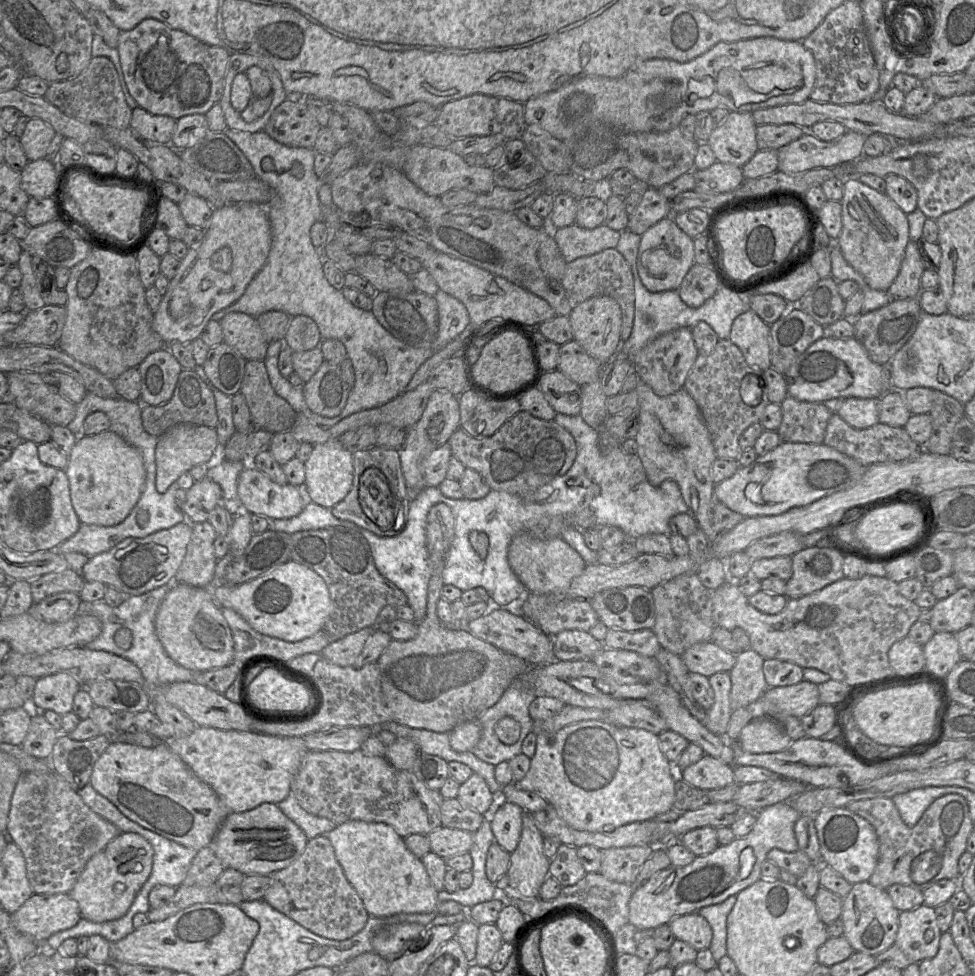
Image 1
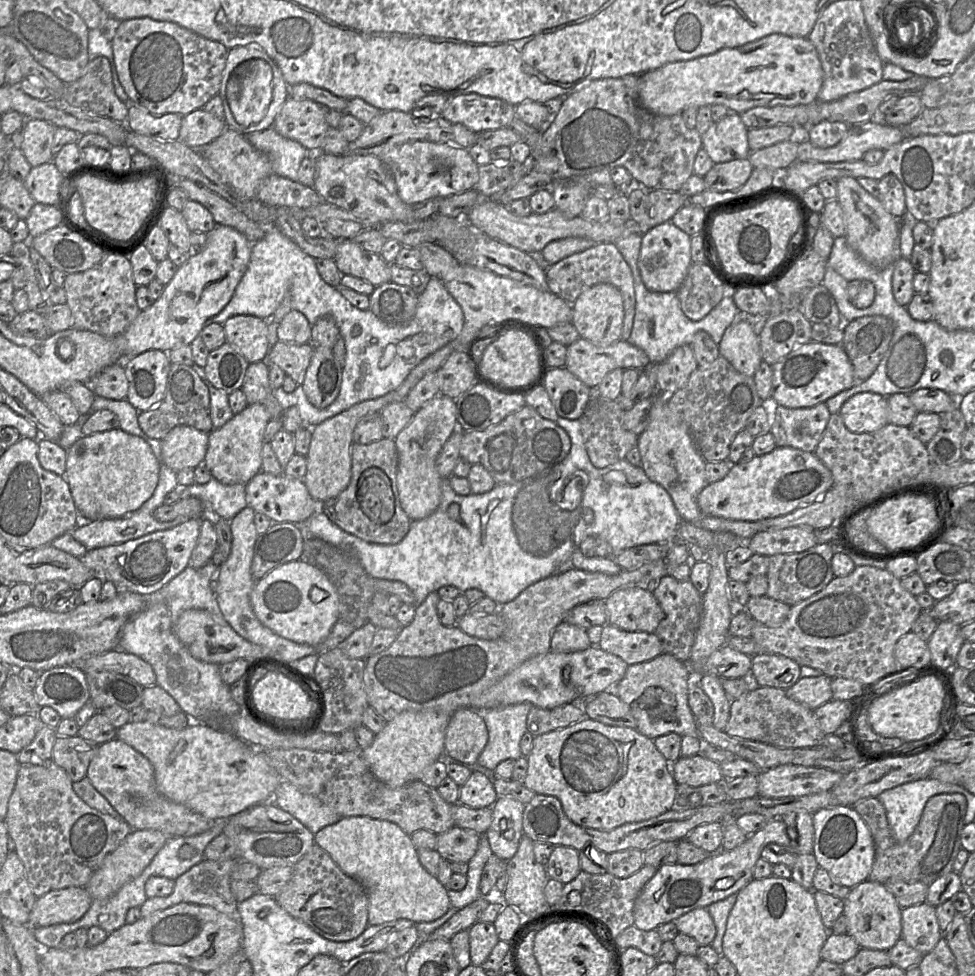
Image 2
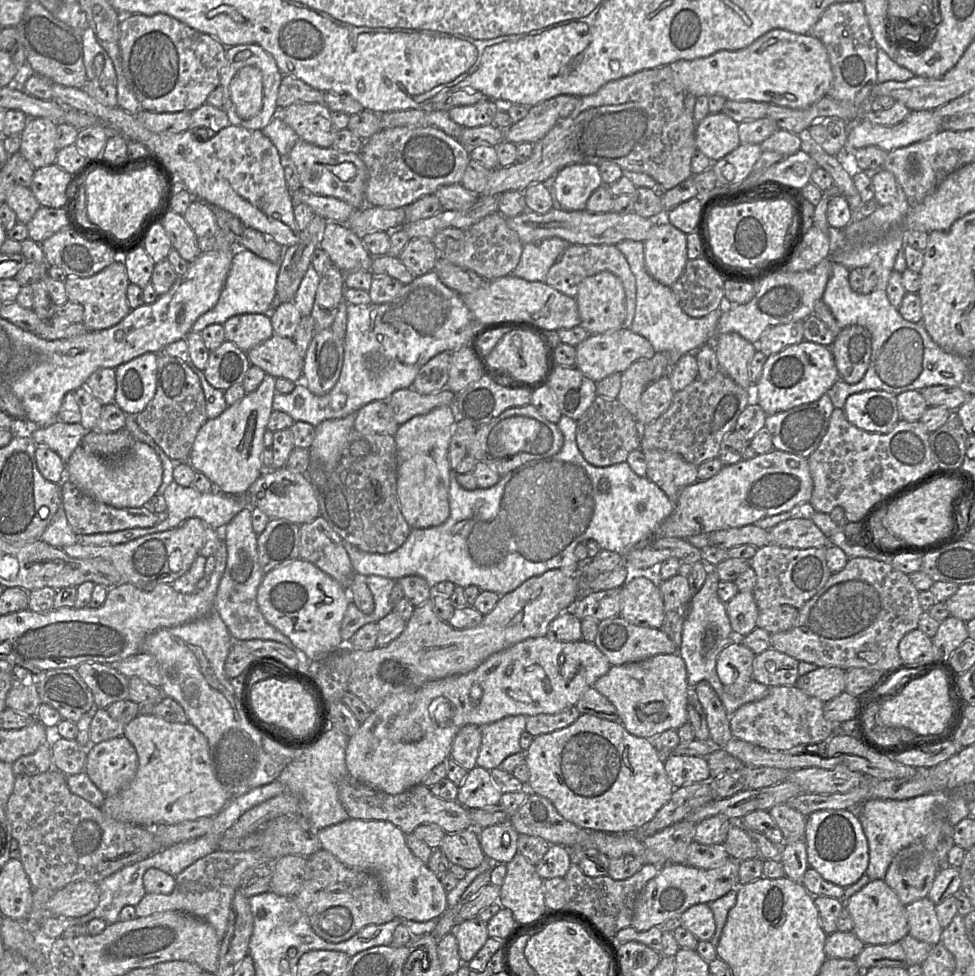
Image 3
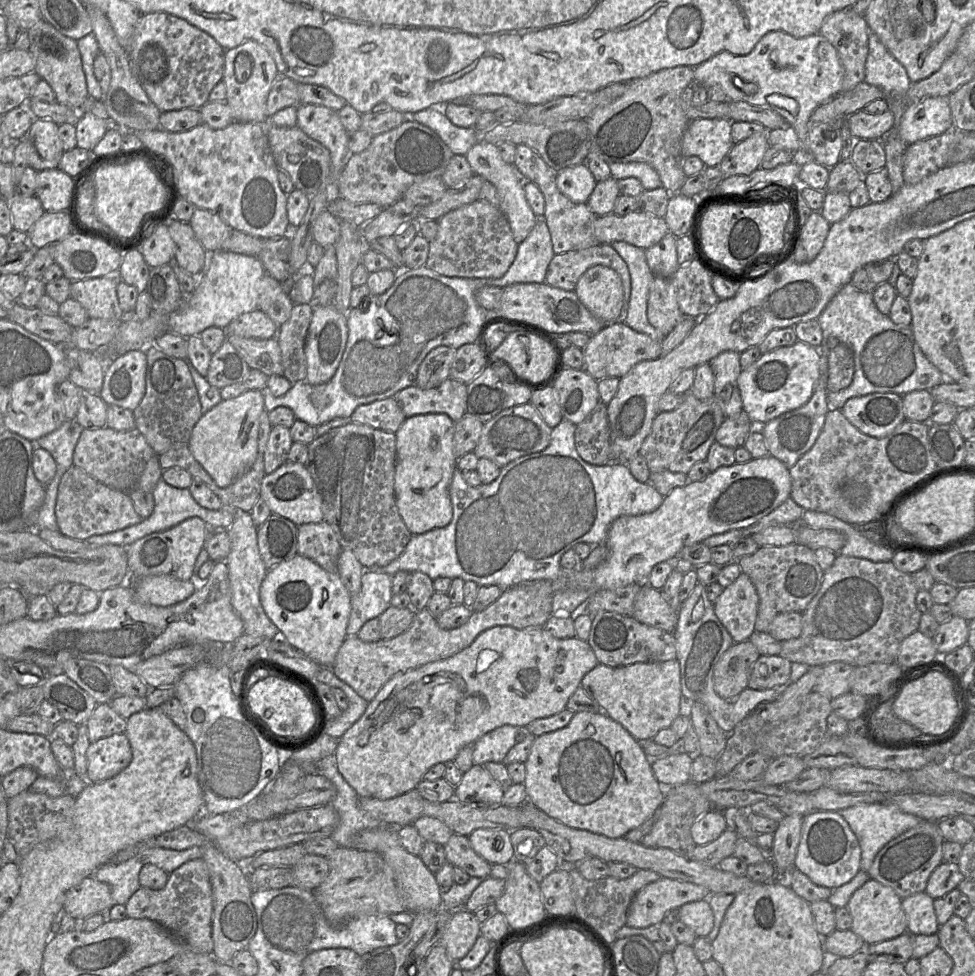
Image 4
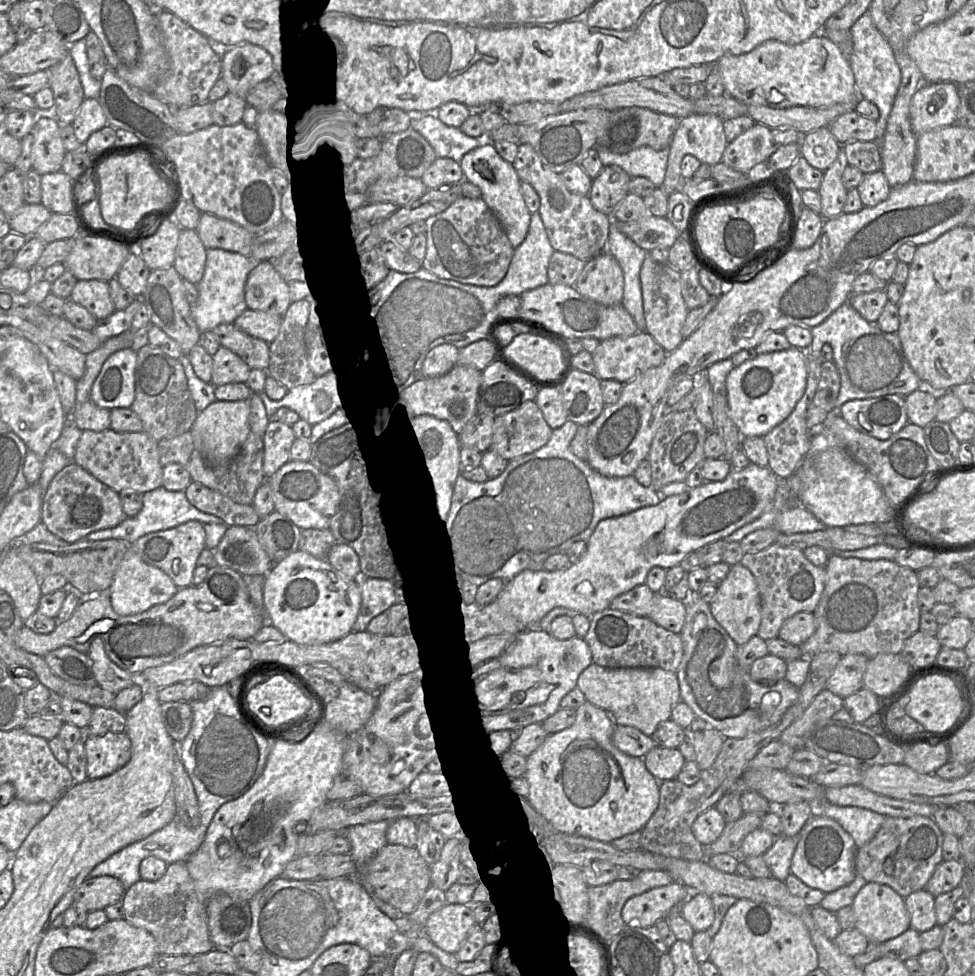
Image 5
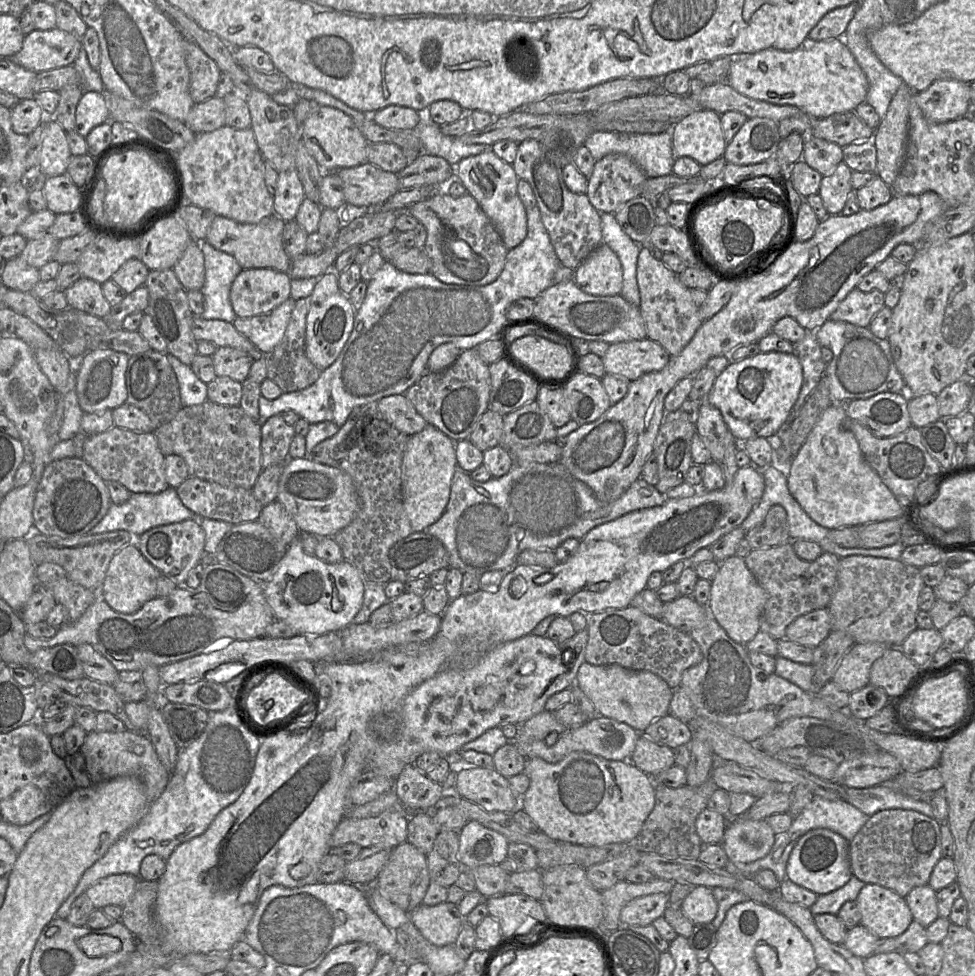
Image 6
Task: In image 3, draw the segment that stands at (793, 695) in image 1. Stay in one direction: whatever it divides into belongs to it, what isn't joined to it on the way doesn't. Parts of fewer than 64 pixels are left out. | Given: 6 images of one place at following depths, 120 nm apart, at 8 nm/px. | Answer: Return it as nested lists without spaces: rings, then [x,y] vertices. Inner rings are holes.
[[[836,666],[818,667],[800,676],[795,685],[807,695],[827,703],[845,692],[845,673]]]

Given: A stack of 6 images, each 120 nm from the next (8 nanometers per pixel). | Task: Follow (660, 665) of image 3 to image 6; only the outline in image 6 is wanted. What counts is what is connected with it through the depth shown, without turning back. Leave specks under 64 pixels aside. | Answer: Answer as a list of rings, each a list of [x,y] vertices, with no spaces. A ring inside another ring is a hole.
[[[584,662],[578,670],[575,684],[590,699],[597,715],[625,723],[639,733],[670,712],[674,692],[661,677],[652,672],[630,670],[618,664],[592,665]]]

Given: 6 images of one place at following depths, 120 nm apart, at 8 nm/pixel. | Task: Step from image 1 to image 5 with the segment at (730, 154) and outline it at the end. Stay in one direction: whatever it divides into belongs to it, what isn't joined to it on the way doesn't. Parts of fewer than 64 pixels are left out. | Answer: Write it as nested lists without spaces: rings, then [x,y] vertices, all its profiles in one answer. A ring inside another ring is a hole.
[[[691,114],[679,119],[678,126],[668,147],[666,174],[660,188],[670,195],[680,189],[684,181],[681,176],[680,164],[685,155],[693,155],[701,163],[713,166],[722,159],[723,152],[728,144],[725,136],[723,120],[714,114]]]

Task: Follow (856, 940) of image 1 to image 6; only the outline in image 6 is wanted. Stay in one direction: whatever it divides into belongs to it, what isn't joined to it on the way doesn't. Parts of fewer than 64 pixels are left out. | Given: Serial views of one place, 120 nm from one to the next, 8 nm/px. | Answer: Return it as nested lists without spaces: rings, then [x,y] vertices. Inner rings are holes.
[[[866,884],[856,899],[861,923],[878,938],[896,938],[914,920],[905,897],[876,884]]]

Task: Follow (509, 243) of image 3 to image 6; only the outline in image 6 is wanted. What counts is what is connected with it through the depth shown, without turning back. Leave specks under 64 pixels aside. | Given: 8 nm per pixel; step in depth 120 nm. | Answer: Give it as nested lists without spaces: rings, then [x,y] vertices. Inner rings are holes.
[[[445,191],[416,202],[407,208],[426,229],[423,250],[429,261],[429,273],[446,284],[484,286],[501,274],[508,254],[501,236],[468,193],[454,198]]]

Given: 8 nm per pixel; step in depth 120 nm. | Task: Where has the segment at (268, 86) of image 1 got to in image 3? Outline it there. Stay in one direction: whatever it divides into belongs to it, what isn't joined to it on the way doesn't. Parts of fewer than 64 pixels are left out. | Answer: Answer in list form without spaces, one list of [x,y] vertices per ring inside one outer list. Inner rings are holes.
[[[251,65],[242,67],[231,81],[230,93],[241,118],[249,119],[258,114],[263,106],[261,70]]]

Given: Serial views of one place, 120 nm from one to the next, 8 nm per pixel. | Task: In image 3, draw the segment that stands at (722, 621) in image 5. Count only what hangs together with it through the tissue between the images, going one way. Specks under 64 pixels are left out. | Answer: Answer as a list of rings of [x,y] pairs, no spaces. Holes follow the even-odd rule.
[[[739,591],[725,605],[735,637],[743,638],[756,628],[756,621],[760,611],[753,592]]]

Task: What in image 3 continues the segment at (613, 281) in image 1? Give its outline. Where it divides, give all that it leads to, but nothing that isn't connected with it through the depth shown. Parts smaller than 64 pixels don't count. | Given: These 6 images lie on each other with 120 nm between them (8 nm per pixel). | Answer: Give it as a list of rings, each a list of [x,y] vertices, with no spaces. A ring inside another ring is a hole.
[[[569,244],[560,255],[558,260],[549,268],[545,283],[561,293],[575,297],[579,283],[586,277],[609,271],[616,275],[624,289],[626,315],[622,327],[630,328],[636,303],[635,278],[630,270],[629,264],[620,250],[615,245],[593,245],[593,244]]]

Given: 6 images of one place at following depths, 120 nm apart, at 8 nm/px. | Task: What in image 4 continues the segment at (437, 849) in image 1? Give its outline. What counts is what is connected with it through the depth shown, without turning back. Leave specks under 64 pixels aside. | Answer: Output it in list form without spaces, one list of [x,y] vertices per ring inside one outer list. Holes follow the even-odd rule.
[[[453,833],[444,849],[447,862],[461,868],[470,877],[485,879],[490,876],[492,865],[473,850],[468,836]]]

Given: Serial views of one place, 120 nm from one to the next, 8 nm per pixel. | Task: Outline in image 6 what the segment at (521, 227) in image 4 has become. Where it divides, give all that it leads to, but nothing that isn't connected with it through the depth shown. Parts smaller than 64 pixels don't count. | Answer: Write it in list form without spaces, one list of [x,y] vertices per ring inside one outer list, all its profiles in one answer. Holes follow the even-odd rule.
[[[491,148],[484,152],[466,157],[455,166],[455,178],[458,179],[479,204],[499,232],[508,250],[518,246],[527,235],[526,207],[517,192],[518,177],[512,164],[500,159]]]

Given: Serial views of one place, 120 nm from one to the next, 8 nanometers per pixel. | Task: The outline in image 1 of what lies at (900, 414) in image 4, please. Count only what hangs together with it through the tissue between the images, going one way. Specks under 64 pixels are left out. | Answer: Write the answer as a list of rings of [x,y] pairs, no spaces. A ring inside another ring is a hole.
[[[846,398],[837,414],[855,429],[865,429],[879,423],[876,398]]]

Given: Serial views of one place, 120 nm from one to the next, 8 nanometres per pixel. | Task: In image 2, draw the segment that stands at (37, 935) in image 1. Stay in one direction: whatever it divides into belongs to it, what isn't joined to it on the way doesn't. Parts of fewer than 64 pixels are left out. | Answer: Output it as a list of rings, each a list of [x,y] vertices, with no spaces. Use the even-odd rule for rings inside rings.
[[[85,887],[53,890],[37,898],[30,913],[31,927],[74,923],[89,910],[92,897]]]

